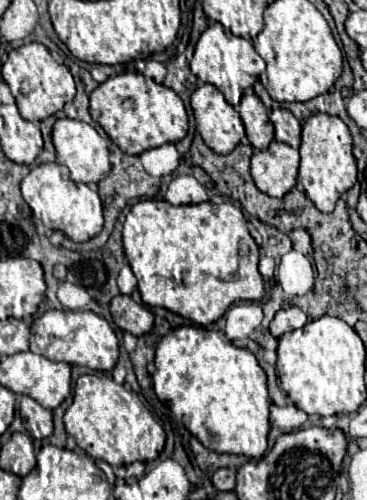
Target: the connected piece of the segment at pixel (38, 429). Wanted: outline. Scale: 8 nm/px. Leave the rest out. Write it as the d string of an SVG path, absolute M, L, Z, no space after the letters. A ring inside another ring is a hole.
M22 396L22 400L20 400L20 416L22 416L26 431L30 432L33 439L42 440L53 433L52 411L42 408L30 396Z

